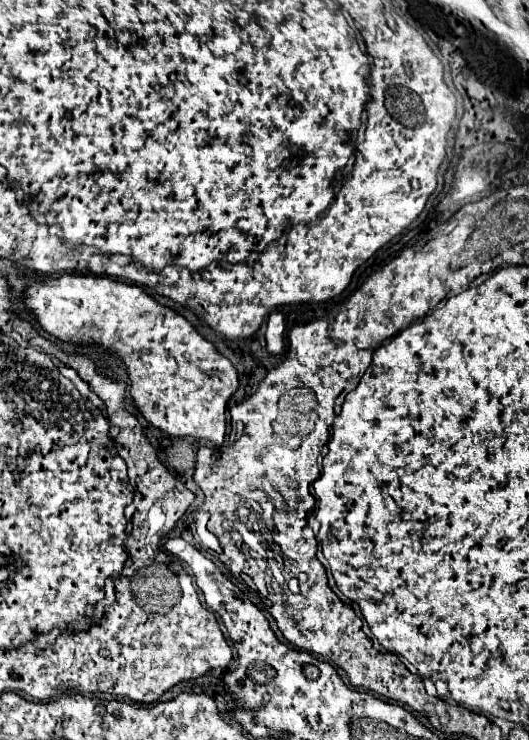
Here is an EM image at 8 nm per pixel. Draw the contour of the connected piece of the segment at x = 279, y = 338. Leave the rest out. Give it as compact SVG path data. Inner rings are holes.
M273 312L267 320L265 339L267 352L271 356L281 356L285 342L283 342L283 334L285 334L285 320L279 312Z

